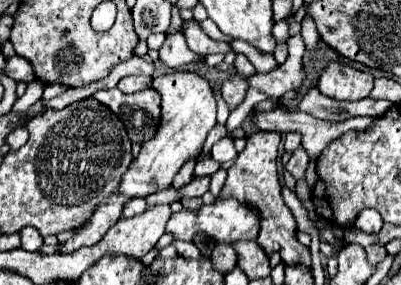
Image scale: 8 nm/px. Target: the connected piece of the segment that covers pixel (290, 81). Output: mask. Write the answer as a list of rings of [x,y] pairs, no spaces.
[[[301,35],[289,37],[287,47],[289,47],[287,61],[267,75],[255,73],[255,75],[247,77],[249,87],[257,87],[259,91],[267,93],[271,99],[281,99],[287,91],[299,89],[303,85],[303,81],[305,81],[305,69],[303,69],[305,43],[303,43],[303,37]]]

